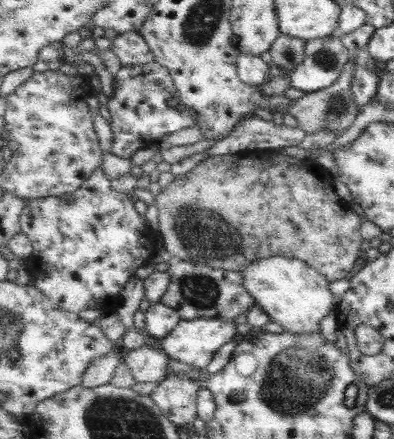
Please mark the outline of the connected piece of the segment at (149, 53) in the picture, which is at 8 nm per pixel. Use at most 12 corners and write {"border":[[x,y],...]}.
{"border":[[136,30],[118,34],[110,50],[122,68],[155,61]]}

